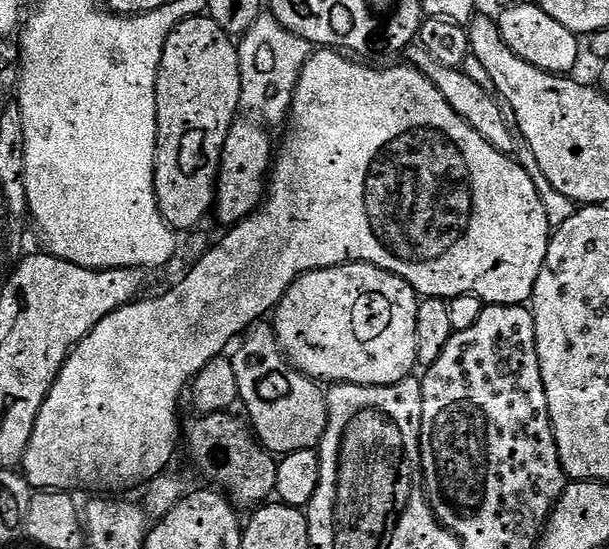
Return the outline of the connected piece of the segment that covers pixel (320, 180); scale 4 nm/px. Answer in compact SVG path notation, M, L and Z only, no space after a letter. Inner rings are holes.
M339 50L312 51L303 64L291 99L287 133L283 136L283 145L280 148L278 145L274 153L263 203L240 224L228 227L219 244L212 243L208 251L194 261L195 265L188 270L187 277L176 288L171 288L164 296L155 296L152 300L140 298L121 306L113 314L97 322L95 329L68 354L63 369L59 371L59 377L53 382L37 414L29 446L23 455L21 472L32 489L71 494L76 491L74 488L84 488L91 492L87 494L123 494L126 493L123 492L126 488L135 488L138 484L146 485L156 476L164 475L168 471L167 463L175 452L175 443L178 440L180 443L181 440L179 395L182 392L184 395L185 389L205 365L224 355L228 351L227 347L232 347L231 339L234 336L242 337L248 329L266 317L263 315L267 311L268 315L278 308L289 286L305 272L318 268L335 268L338 264L372 264L409 282L409 286L413 286L413 290L423 298L473 295L483 301L484 305L526 305L530 301L553 231L533 179L508 153L493 150L493 146L489 146L489 142L485 142L485 138L481 138L481 134L477 134L473 126L464 122L457 110L453 110L453 106L445 102L445 98L441 98L441 90L437 90L431 79L423 75L418 68L366 68L363 64L366 63L356 62Z

